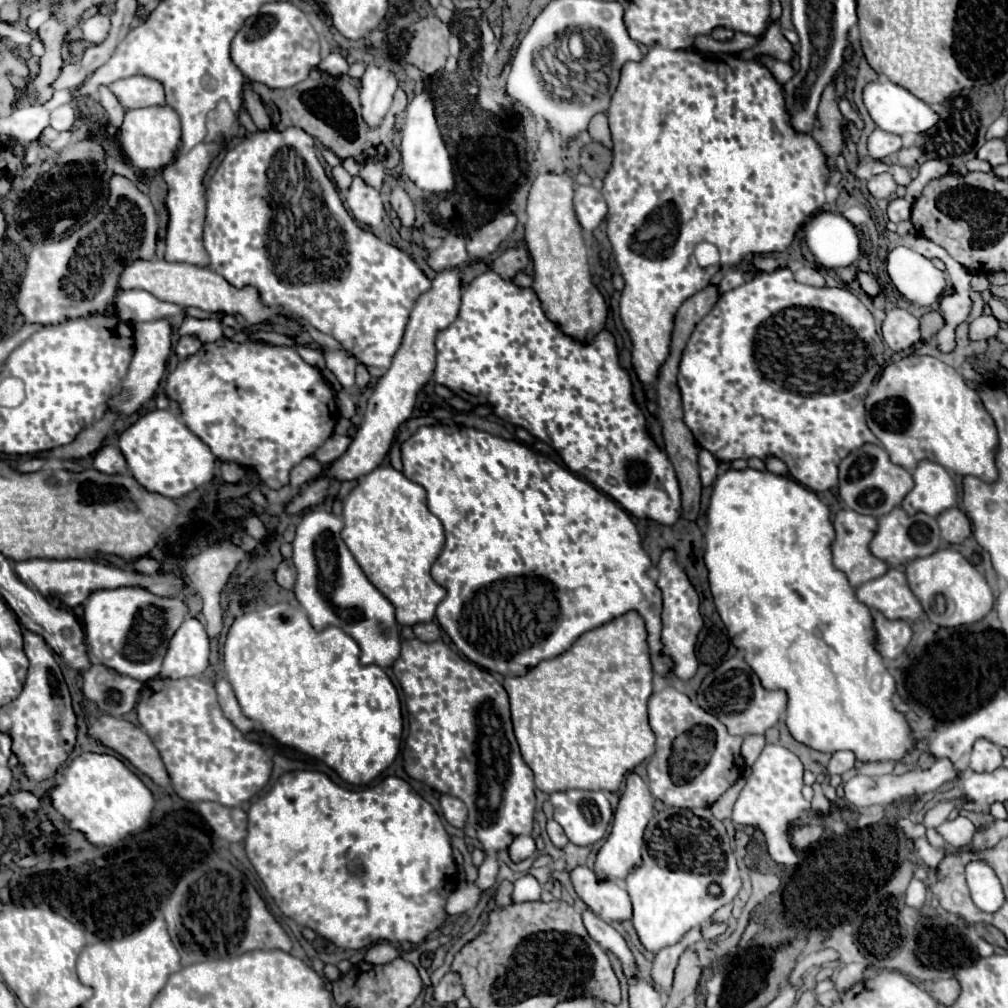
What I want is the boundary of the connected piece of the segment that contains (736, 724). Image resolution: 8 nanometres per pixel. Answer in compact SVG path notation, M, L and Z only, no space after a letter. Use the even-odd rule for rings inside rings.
M741 654L725 660L719 668L715 668L709 676L705 676L703 684L697 690L697 704L719 718L729 734L749 736L749 734L765 734L779 722L779 716L785 712L787 706L787 692L785 690L767 690L759 676L751 670L751 666L743 660Z

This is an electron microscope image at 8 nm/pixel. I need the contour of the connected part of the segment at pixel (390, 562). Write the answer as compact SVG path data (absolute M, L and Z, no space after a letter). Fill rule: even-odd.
M381 464L349 492L343 504L343 524L343 542L371 584L395 606L397 622L407 626L431 622L437 604L447 596L445 586L431 578L431 566L445 536L441 522L427 508L425 490L391 464Z

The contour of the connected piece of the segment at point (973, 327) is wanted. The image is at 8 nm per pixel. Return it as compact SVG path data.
M979 316L969 324L969 338L971 340L987 340L997 336L999 320L995 316Z

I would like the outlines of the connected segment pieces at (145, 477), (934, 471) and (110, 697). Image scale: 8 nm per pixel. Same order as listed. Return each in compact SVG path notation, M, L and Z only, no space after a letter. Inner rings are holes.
M153 410L141 416L119 436L119 448L121 450L117 450L117 446L103 446L95 454L95 468L103 474L127 474L129 464L133 478L149 492L181 498L213 480L215 456L211 448L169 410Z
M923 460L915 472L913 472L913 480L915 480L915 488L905 496L903 506L909 508L909 514L917 514L917 512L925 512L929 516L939 516L943 510L949 510L955 506L957 502L957 488L953 478L947 474L947 470L931 460Z
M93 664L83 674L83 688L85 696L93 700L99 706L99 710L105 710L113 716L125 716L135 708L143 682L115 674L107 666ZM101 674L105 676L101 678Z

